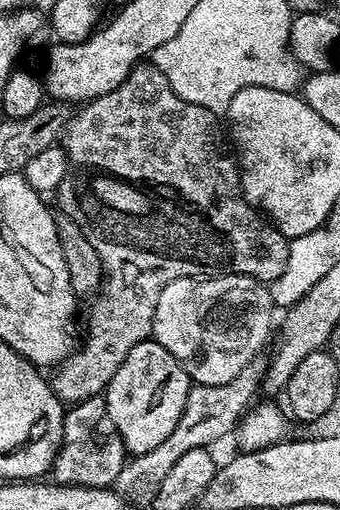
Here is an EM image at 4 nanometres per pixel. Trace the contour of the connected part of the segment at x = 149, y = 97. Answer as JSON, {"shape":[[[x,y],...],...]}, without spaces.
{"shape":[[[150,63],[136,65],[125,79],[125,83],[121,83],[121,87],[109,91],[109,95],[94,97],[80,109],[83,110],[72,116],[67,123],[67,128],[61,134],[61,146],[67,155],[69,168],[57,188],[58,212],[62,216],[73,219],[73,223],[77,223],[77,227],[81,227],[85,239],[89,239],[93,251],[97,251],[103,268],[103,284],[101,291],[94,294],[93,300],[90,302],[92,305],[87,309],[87,334],[81,337],[81,344],[78,348],[72,351],[64,361],[54,366],[52,373],[55,374],[50,374],[49,377],[51,389],[64,403],[76,403],[90,397],[98,397],[106,390],[113,375],[117,375],[117,367],[121,367],[121,363],[125,363],[125,355],[129,355],[129,351],[133,351],[133,347],[137,347],[137,343],[151,337],[153,315],[157,311],[157,299],[164,287],[173,283],[173,279],[224,277],[232,273],[242,277],[251,277],[254,281],[270,283],[277,279],[277,275],[281,275],[281,271],[285,271],[285,267],[289,263],[288,238],[283,237],[281,231],[275,228],[264,214],[243,198],[243,190],[239,188],[239,167],[225,140],[224,130],[223,133],[219,130],[220,118],[205,107],[197,107],[193,103],[181,99],[181,95],[177,95],[177,91],[173,91],[173,87],[169,87],[169,79],[165,79],[165,75],[161,75],[161,71],[154,65]]]}

